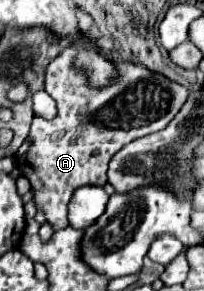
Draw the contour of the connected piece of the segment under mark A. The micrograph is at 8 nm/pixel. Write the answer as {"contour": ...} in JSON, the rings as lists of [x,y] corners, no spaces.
{"contour":[[[66,48],[48,64],[44,90],[56,100],[58,114],[52,120],[34,116],[28,134],[30,148],[26,154],[16,156],[16,166],[30,180],[30,188],[34,190],[36,210],[44,212],[46,222],[54,230],[66,228],[68,202],[76,188],[84,184],[104,186],[112,154],[136,138],[166,128],[188,98],[184,86],[146,70],[144,66],[128,64],[116,52],[108,50],[106,56],[118,64],[120,80],[102,90],[86,88],[84,74],[72,66],[74,54],[74,48]]]}

